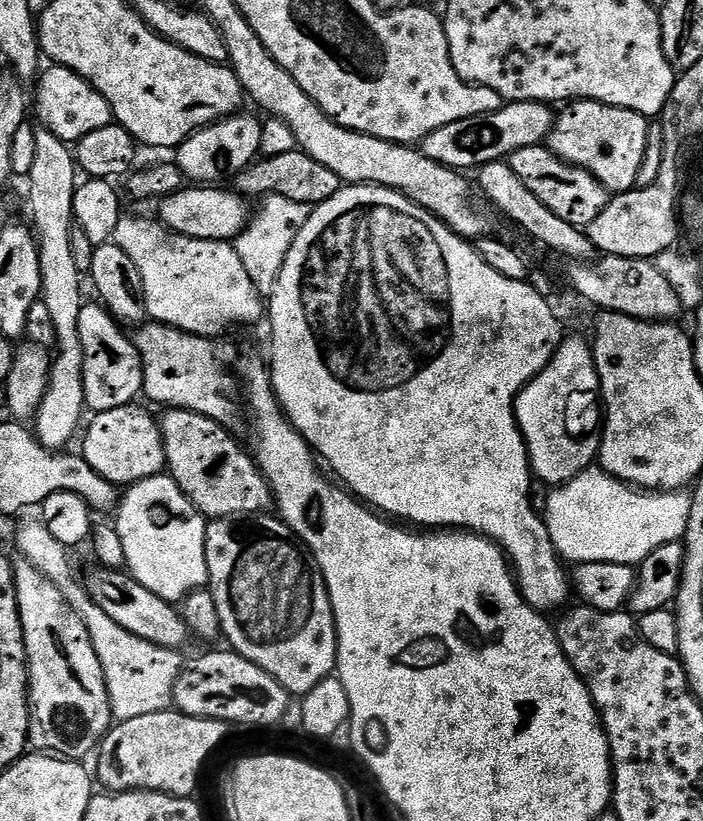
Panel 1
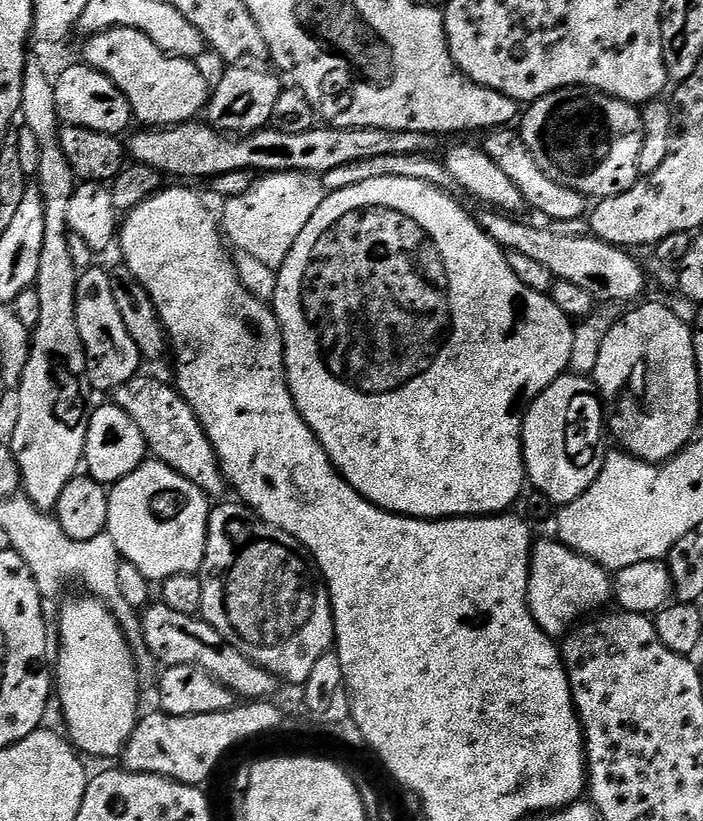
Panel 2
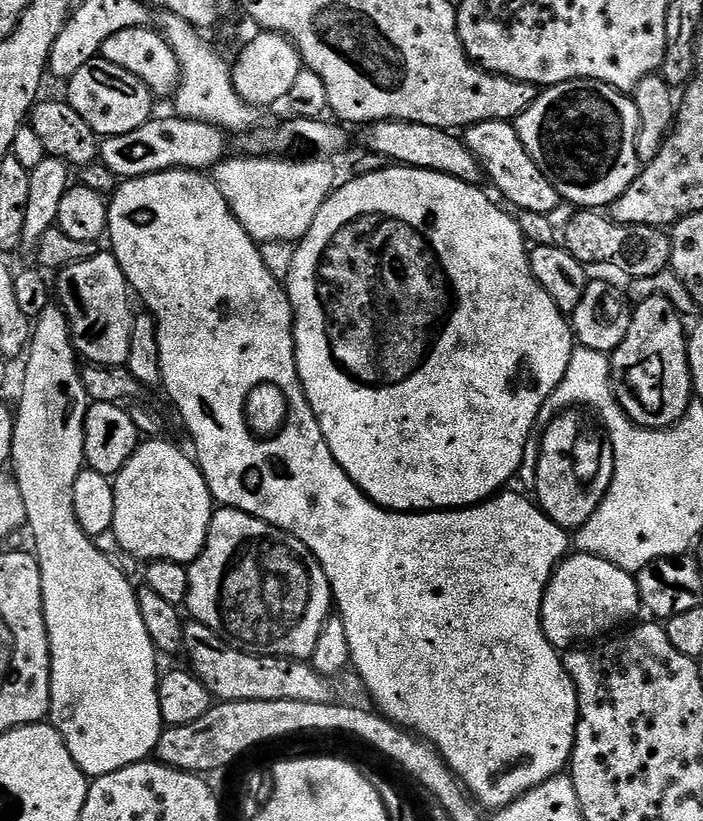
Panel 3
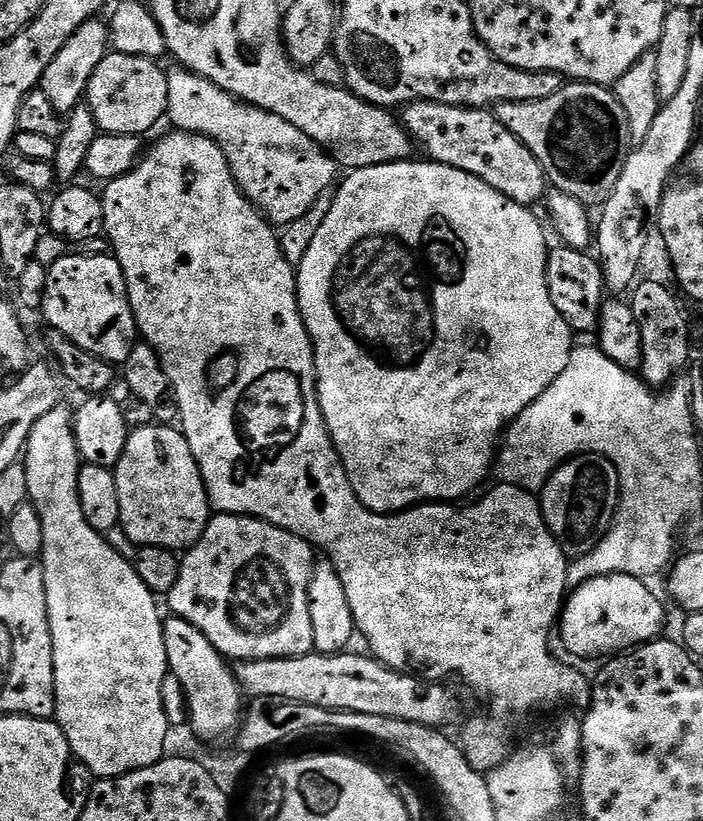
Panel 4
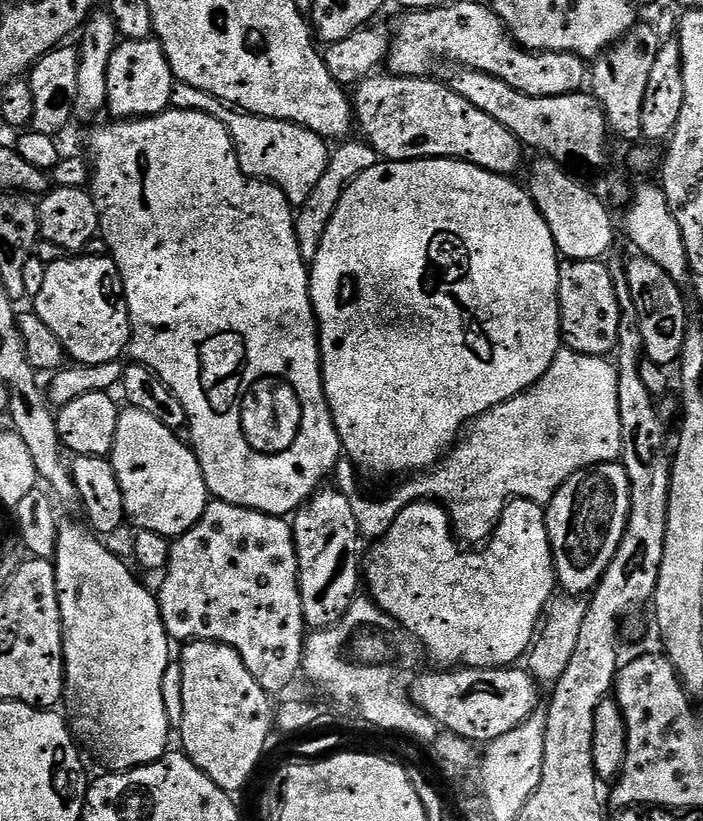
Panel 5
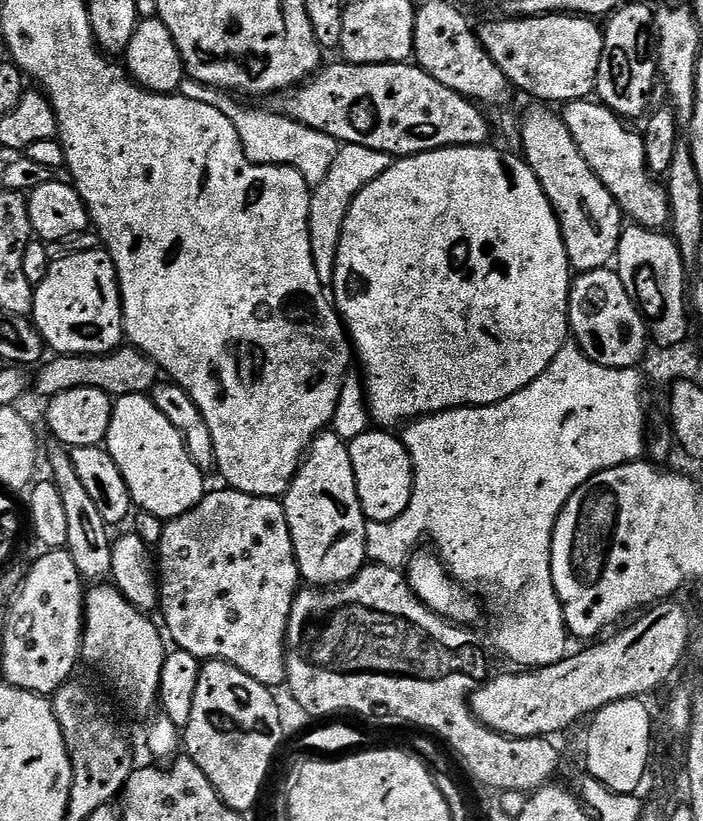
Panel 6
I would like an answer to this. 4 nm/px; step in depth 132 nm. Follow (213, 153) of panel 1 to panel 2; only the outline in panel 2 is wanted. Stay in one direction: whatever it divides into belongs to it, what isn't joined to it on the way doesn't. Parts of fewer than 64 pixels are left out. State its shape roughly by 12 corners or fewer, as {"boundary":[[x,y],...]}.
{"boundary":[[232,69],[211,89],[206,120],[221,134],[273,123],[281,77]]}

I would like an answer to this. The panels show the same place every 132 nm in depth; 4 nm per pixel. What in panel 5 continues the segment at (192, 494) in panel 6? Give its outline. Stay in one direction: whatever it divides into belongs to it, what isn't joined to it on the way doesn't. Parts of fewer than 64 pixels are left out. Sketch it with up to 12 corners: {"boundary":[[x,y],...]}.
{"boundary":[[128,406],[110,453],[125,517],[189,532],[210,503],[195,451]]}

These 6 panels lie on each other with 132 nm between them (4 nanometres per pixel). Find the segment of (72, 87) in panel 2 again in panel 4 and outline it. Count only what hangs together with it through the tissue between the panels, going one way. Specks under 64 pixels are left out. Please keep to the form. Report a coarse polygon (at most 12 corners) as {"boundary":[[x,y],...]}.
{"boundary":[[112,50],[86,105],[101,133],[143,137],[168,110],[168,72]]}

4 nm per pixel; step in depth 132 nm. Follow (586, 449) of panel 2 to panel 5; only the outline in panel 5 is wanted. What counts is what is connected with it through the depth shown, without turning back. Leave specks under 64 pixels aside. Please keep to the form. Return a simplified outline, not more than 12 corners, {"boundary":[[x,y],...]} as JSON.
{"boundary":[[620,462],[579,468],[546,508],[556,578],[588,594],[622,542]]}

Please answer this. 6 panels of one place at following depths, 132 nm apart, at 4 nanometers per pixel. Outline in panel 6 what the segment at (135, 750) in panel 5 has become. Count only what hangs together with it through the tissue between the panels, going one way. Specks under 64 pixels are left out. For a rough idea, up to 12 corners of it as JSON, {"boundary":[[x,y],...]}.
{"boundary":[[115,586],[84,598],[82,660],[157,707],[165,637]]}

